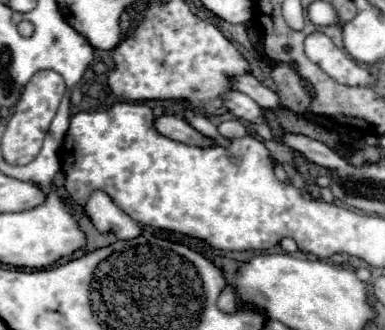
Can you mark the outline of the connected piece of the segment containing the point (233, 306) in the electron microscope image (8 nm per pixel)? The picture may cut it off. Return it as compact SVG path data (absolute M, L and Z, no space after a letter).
M233 287L223 289L223 293L219 295L219 301L217 301L217 307L223 313L235 313L237 311L237 295L235 295Z

